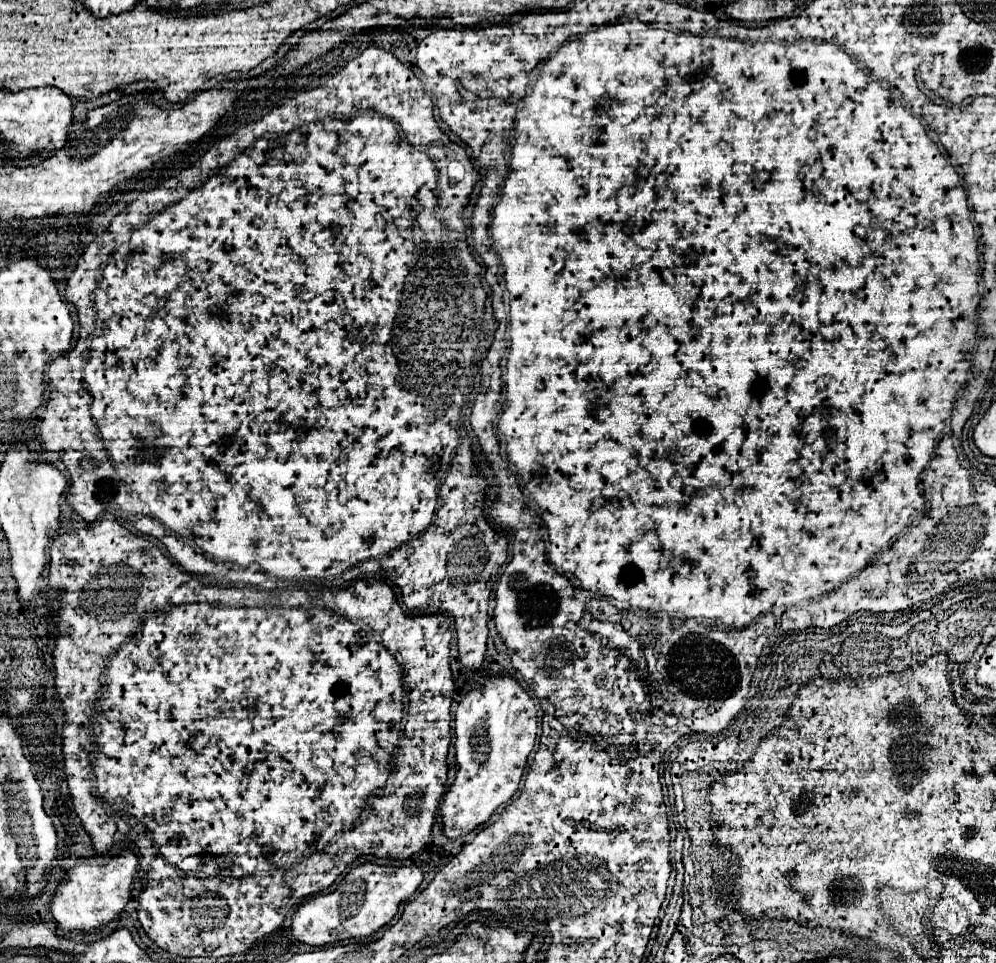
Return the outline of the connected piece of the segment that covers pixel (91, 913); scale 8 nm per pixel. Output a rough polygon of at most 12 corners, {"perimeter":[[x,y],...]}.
{"perimeter":[[77,859],[51,913],[61,931],[119,919],[139,859]]}

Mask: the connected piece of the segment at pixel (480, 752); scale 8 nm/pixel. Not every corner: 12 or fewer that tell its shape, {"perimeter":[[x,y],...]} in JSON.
{"perimeter":[[491,675],[455,713],[445,837],[515,795],[538,730],[532,697]]}

